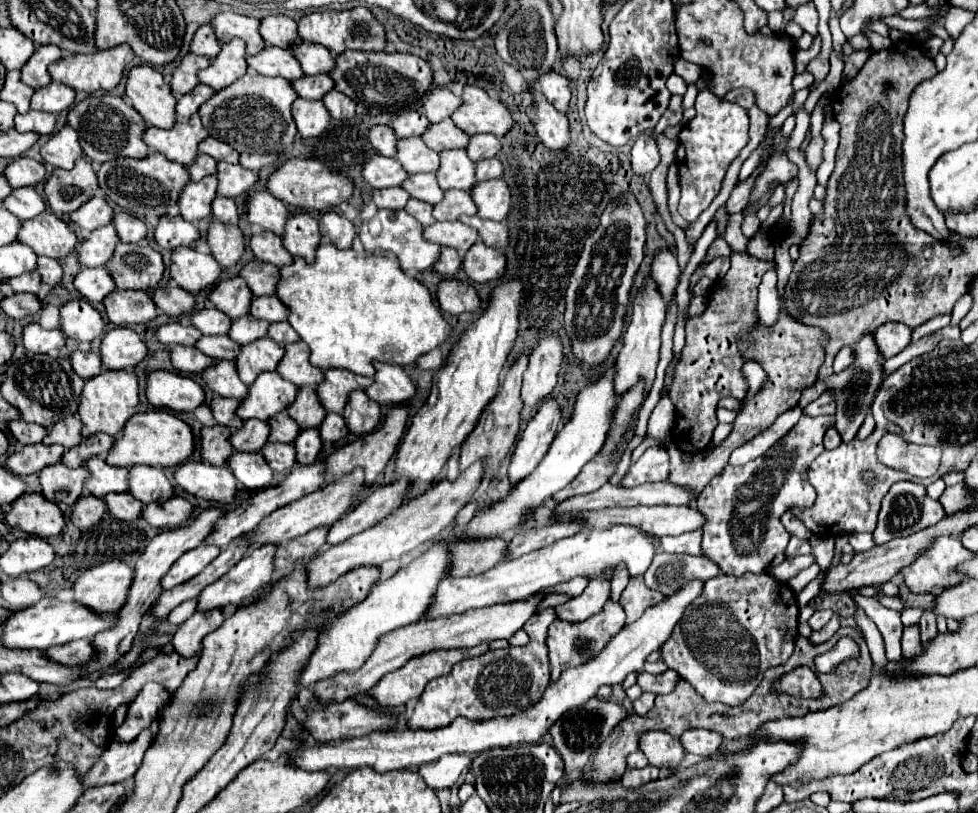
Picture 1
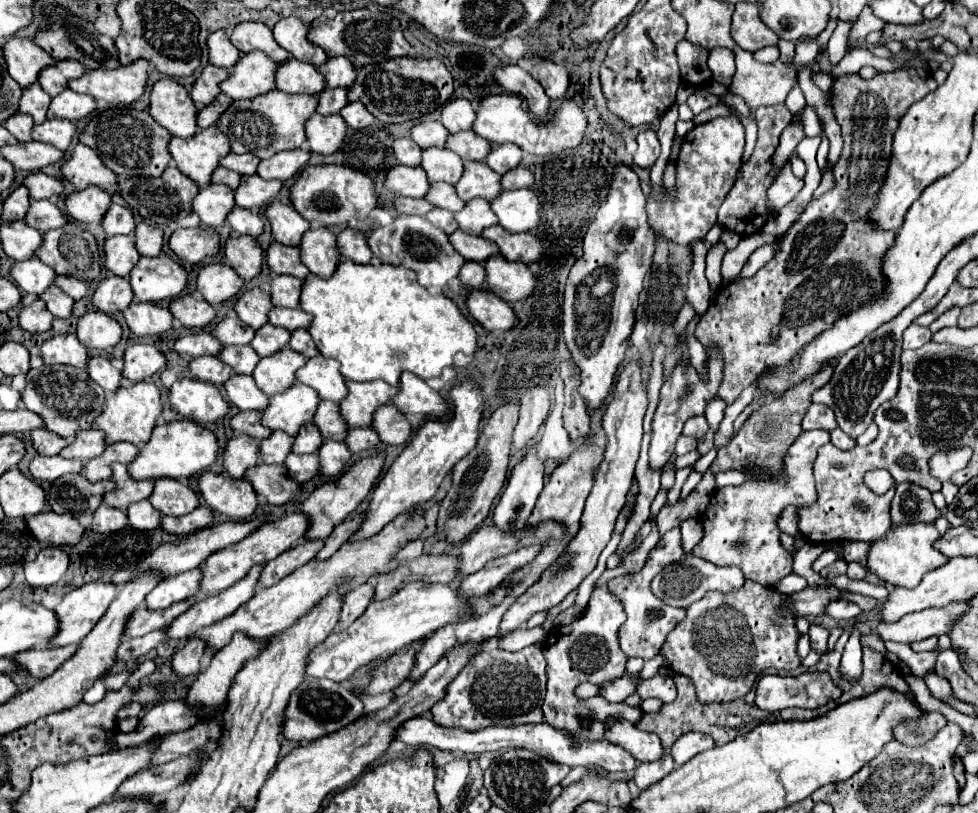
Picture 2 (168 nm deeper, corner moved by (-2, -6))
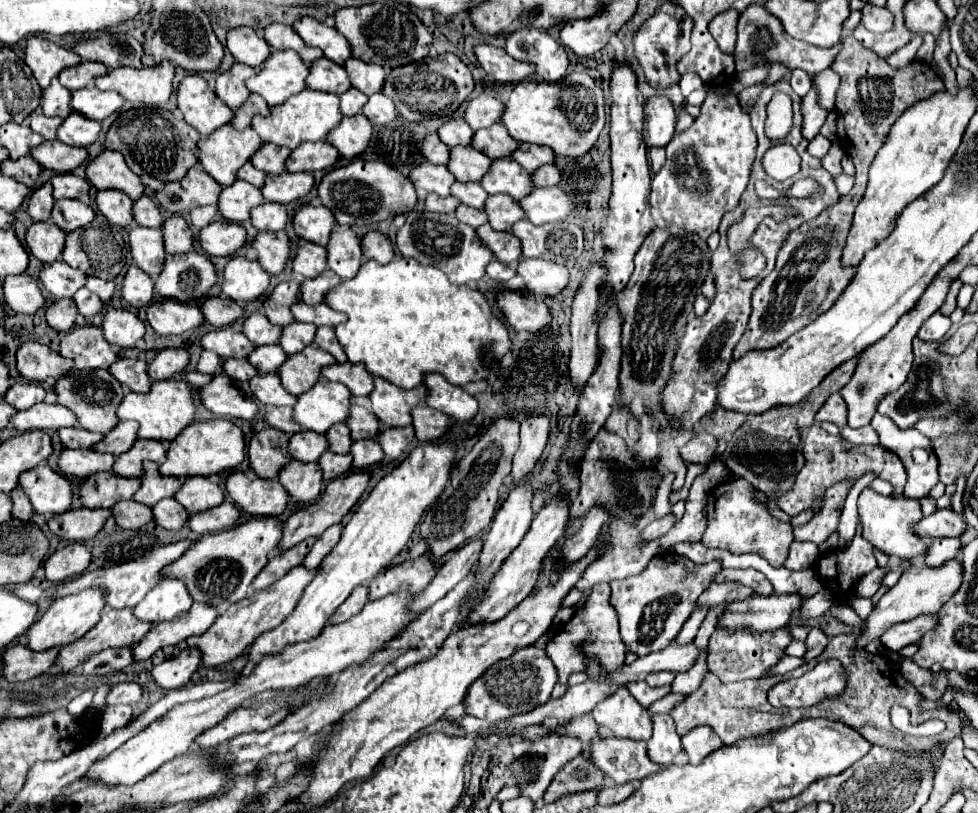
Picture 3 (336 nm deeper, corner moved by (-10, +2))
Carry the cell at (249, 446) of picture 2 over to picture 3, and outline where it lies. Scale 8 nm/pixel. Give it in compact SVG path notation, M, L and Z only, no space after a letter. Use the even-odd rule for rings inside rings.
M264 428L260 434L254 434L250 438L248 460L256 476L268 480L276 478L278 470L290 460L288 438L288 434L276 428Z

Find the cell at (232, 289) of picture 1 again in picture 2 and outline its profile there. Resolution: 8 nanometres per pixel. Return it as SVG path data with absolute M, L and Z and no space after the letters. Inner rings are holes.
M252 288L248 292L244 292L234 306L234 312L238 314L238 318L248 324L250 328L262 328L264 324L268 324L268 312L274 308L270 294L260 290L260 288Z

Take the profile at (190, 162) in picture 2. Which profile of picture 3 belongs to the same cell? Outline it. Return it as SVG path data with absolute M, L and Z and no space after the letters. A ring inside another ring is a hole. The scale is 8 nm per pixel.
M224 124L224 128L218 128L212 136L200 138L196 156L202 168L226 188L236 180L236 170L248 162L260 144L262 140L252 128L238 132L230 124Z

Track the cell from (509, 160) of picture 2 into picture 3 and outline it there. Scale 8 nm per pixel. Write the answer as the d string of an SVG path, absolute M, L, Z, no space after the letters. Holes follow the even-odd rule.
M520 142L516 152L512 152L512 160L516 160L528 172L534 172L538 166L554 162L554 152L550 148L546 148L546 146Z

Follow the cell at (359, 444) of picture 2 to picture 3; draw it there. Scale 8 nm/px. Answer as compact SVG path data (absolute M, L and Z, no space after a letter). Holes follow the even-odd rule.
M412 426L408 428L384 428L384 432L380 432L378 442L382 446L382 452L386 458L396 460L402 456L402 452L414 442L414 432Z

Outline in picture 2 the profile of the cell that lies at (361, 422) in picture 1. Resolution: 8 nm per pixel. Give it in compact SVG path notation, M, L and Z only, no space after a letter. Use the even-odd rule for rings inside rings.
M392 404L378 408L372 428L380 434L380 440L384 440L386 444L394 444L394 446L406 444L412 434L412 426L406 420L406 416L398 412L398 408Z

